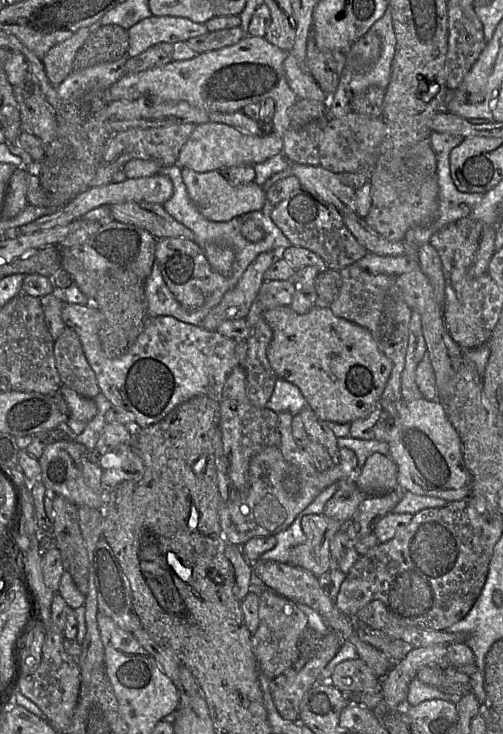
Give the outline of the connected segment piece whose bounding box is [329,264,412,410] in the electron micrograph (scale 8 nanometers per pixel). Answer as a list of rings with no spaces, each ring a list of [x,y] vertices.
[[[355,264],[339,270],[341,287],[335,300],[329,305],[337,317],[343,318],[369,330],[378,348],[392,362],[392,370],[379,401],[385,410],[396,410],[402,403],[401,375],[405,366],[408,327],[411,308],[404,302],[395,285],[396,276],[372,274]]]

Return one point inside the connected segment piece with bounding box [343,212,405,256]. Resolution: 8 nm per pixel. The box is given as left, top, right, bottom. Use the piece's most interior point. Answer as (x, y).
(374, 243)

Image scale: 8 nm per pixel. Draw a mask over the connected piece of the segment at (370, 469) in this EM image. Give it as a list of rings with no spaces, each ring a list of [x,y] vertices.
[[[375,453],[368,457],[365,466],[356,478],[356,485],[366,496],[378,496],[398,490],[398,468],[385,455]]]

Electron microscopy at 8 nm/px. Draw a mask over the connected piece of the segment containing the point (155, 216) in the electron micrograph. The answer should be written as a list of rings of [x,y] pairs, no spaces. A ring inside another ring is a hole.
[[[143,201],[116,203],[110,206],[110,217],[143,228],[155,239],[181,237],[194,241],[194,233],[172,217],[161,204]]]

